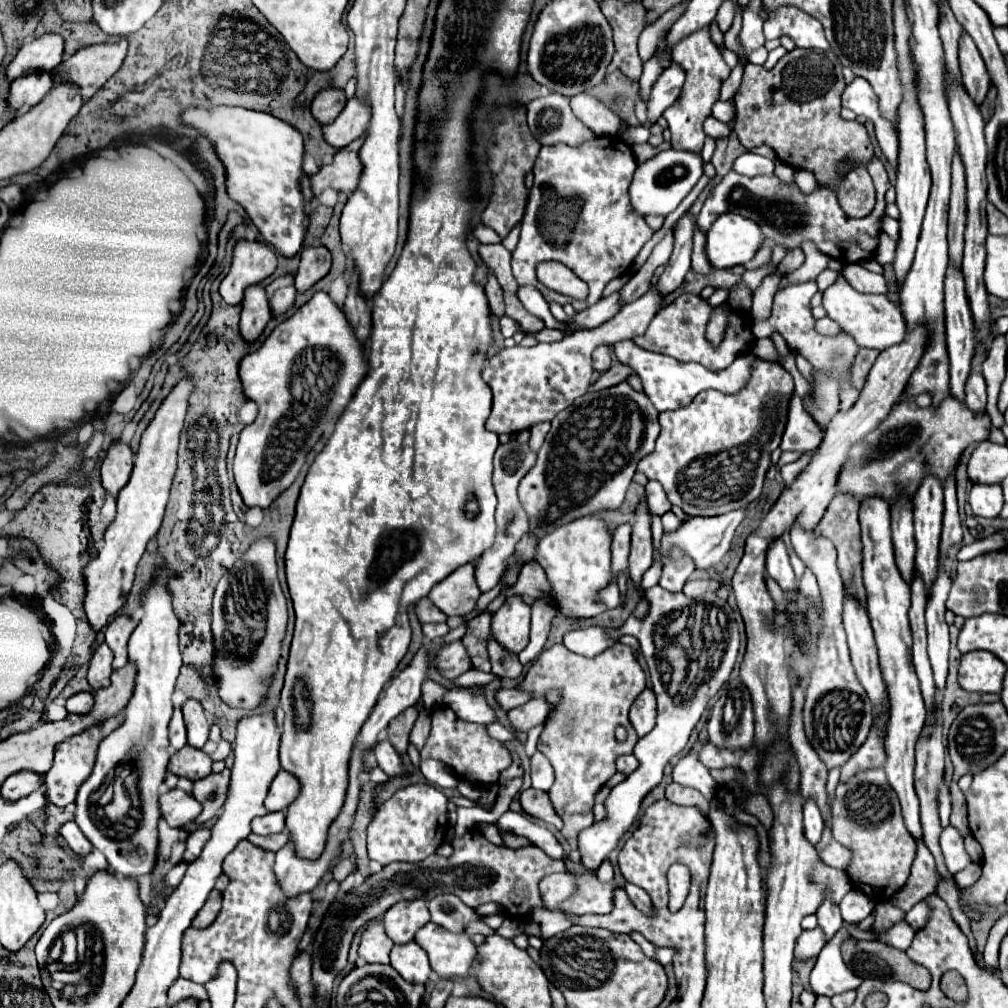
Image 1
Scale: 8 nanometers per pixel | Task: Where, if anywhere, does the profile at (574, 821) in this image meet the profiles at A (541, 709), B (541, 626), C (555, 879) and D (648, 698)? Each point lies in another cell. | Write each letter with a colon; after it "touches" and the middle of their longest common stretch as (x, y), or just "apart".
A: touches (548, 713)
B: touches (538, 655)
C: apart
D: touches (628, 715)

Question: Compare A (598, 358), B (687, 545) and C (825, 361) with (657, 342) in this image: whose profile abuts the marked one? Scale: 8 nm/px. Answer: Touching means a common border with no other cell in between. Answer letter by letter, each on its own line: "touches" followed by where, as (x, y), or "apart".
A: apart
B: apart
C: touches (751, 330)

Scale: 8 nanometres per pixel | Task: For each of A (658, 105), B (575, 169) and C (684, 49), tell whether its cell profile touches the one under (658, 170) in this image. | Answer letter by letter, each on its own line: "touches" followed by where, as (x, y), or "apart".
A: apart
B: touches (629, 196)
C: touches (685, 149)

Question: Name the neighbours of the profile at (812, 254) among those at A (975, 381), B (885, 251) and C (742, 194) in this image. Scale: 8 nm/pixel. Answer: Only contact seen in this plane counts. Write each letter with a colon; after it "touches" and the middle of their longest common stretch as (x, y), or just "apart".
A: apart
B: apart
C: touches (816, 248)

